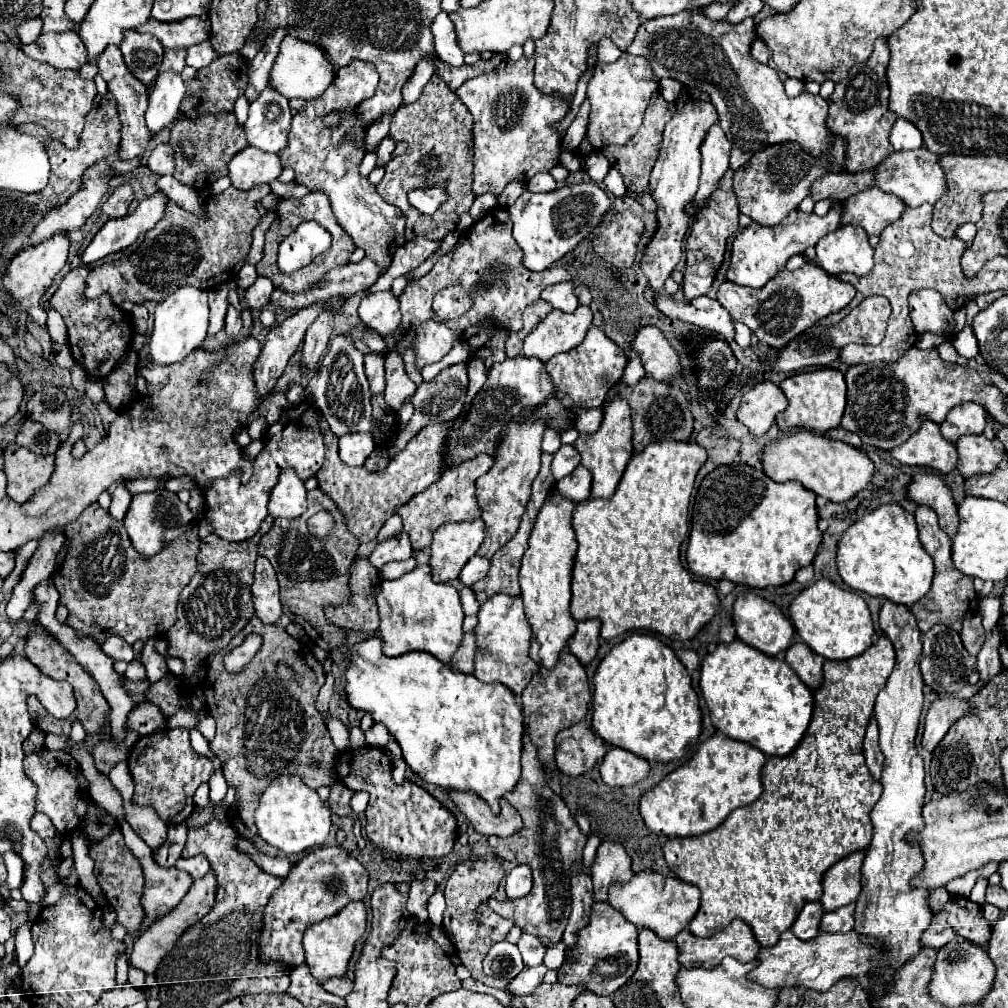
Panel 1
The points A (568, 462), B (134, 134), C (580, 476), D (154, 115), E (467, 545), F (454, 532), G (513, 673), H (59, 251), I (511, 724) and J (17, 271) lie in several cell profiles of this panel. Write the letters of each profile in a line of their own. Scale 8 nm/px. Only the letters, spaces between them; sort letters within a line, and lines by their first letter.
A
B
C
D
E F
G
H J
I

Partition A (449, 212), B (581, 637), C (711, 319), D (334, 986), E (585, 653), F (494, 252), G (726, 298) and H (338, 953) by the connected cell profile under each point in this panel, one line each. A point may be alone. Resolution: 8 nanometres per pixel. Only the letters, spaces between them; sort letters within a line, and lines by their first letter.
A
B E
C
D
F
G
H

